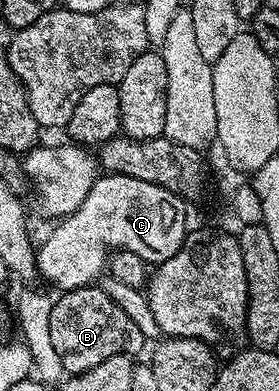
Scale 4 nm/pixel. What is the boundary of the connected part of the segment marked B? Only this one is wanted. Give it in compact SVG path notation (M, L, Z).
M100 286L76 288L61 292L52 301L52 345L61 355L66 373L80 374L99 366L112 356L137 354L147 344L144 334L131 322L131 318Z

